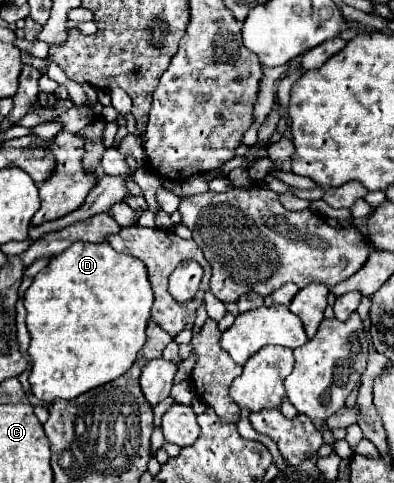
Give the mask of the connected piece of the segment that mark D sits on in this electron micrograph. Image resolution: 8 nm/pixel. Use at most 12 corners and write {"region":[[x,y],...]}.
{"region":[[71,244],[25,292],[43,402],[117,380],[145,344],[143,262]]}

